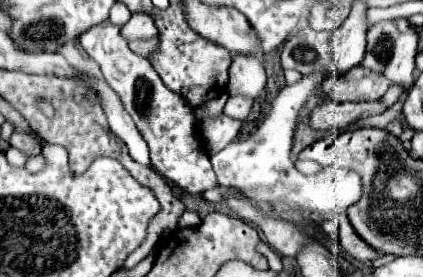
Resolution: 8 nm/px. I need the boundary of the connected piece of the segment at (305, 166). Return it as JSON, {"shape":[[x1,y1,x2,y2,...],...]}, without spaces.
{"shape":[[297,160,295,163,295,168,299,170,304,175,315,176,315,174,319,174,319,172,323,172,323,170,331,170,331,167,321,167,314,161,299,161]]}

